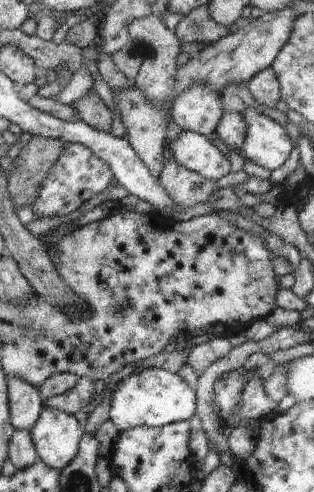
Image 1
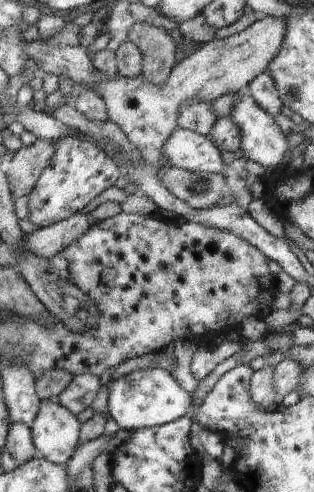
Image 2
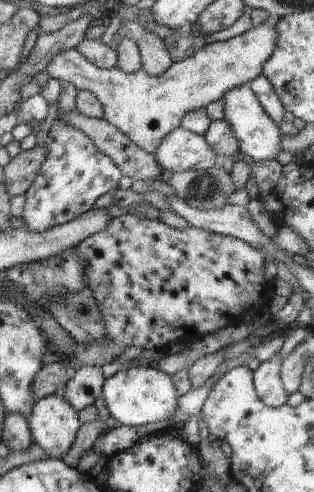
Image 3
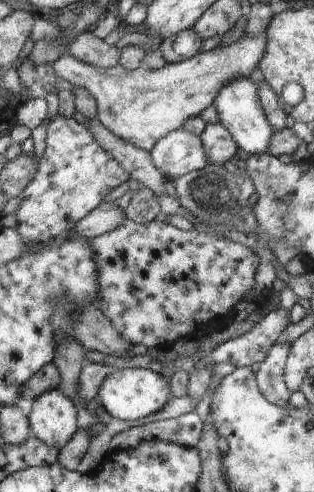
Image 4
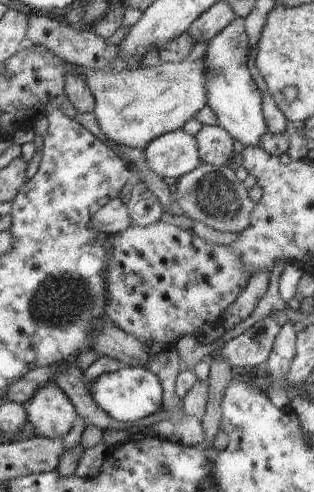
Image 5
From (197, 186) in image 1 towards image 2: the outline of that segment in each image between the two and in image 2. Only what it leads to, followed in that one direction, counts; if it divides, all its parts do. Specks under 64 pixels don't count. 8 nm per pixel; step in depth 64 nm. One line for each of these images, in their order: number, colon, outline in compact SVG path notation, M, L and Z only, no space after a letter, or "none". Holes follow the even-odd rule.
2: M165 166L159 180L177 200L189 204L193 210L207 210L221 196L229 194L223 176L207 176L203 172L185 172L181 168Z

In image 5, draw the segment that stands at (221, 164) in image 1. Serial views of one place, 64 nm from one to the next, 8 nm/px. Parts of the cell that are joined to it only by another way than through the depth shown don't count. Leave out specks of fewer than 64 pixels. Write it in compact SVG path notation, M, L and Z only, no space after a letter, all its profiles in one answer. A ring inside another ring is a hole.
M173 130L159 136L143 152L149 168L169 184L203 164L197 138L185 130Z

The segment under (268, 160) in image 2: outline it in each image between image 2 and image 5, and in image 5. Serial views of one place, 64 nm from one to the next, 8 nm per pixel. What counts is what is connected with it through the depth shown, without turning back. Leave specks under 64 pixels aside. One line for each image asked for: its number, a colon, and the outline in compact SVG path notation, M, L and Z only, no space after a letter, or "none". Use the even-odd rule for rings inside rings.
3: M239 86L235 90L225 92L223 96L223 114L225 114L225 122L231 126L237 142L239 142L239 156L249 156L251 162L269 162L275 160L277 154L281 152L281 132L277 130L277 124L265 114L265 110L261 108L261 104L257 102L255 94L251 92L251 88Z
4: M249 78L231 80L229 84L225 84L217 92L217 98L213 100L213 106L219 112L219 124L223 124L223 128L231 134L233 142L237 144L237 150L243 150L249 156L267 154L275 130L269 124L269 120L265 118L265 112L261 108L259 96L257 96L257 88L255 88L255 84Z
5: M235 18L229 26L225 26L215 38L209 40L207 46L207 54L205 54L205 64L209 66L209 76L205 78L205 86L207 86L207 106L215 112L215 118L219 122L219 126L223 130L229 132L229 136L235 142L241 142L245 148L259 148L259 140L269 132L261 114L261 96L253 84L253 80L249 78L247 66L245 66L245 50L247 50L247 36L243 30L243 22L245 18Z

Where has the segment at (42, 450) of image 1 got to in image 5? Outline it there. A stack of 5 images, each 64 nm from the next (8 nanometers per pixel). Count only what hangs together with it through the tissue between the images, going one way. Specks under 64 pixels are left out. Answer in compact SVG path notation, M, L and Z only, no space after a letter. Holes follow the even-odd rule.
M53 382L31 396L25 412L33 434L45 440L63 440L75 426L75 420L79 420L75 406Z

